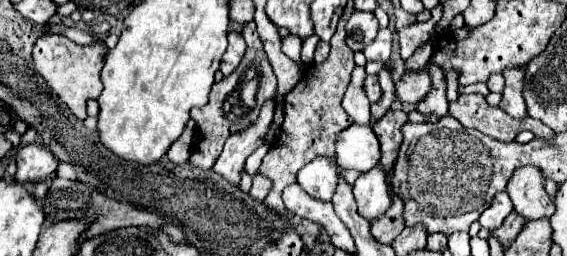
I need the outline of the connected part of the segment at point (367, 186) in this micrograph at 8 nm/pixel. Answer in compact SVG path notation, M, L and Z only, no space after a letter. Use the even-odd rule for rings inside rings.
M380 166L364 172L354 182L354 196L358 202L358 214L368 222L384 216L384 210L392 206L392 196L388 190L388 182L384 170Z

